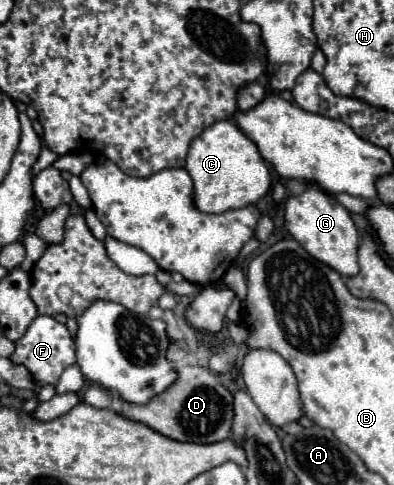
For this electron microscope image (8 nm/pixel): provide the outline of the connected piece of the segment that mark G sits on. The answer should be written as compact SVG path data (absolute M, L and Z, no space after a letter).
M311 184L303 194L285 202L285 228L313 258L333 268L341 276L351 278L359 274L359 233L355 230L355 224L349 212L331 196L327 196L319 186Z

